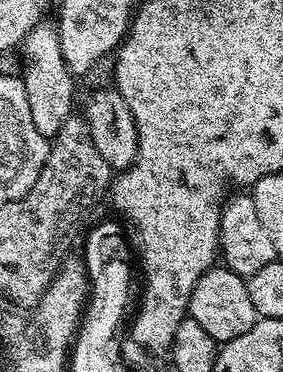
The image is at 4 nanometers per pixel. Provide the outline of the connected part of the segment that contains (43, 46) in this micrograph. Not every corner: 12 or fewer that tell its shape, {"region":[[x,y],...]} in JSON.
{"region":[[57,26],[20,44],[28,110],[48,141],[76,111]]}

